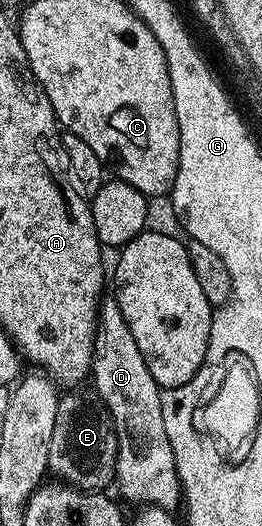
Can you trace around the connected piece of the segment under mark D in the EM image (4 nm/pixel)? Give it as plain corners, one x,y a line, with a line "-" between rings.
113,298
102,299
99,304
97,333
93,336
92,380
98,398
109,411
117,437
115,488
117,484
120,499
130,500
134,506
175,509
181,491
171,446
163,430
162,389
158,388
155,378
151,378
151,370
147,370
135,346
135,338
131,338
129,327

